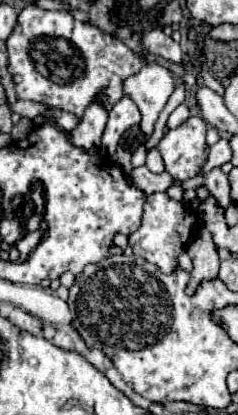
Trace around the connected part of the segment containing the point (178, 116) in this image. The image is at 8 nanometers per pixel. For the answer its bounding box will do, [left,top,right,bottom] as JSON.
[167,103,189,129]

